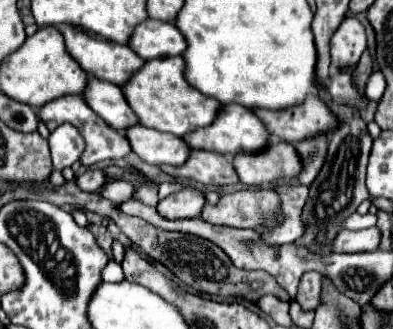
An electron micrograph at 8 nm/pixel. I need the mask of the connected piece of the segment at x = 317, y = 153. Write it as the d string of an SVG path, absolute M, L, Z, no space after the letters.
M316 135L308 141L298 141L294 143L296 153L300 155L302 161L302 171L298 175L298 181L306 187L312 185L314 177L320 173L324 161L326 161L326 151L328 151L328 137L326 135Z

